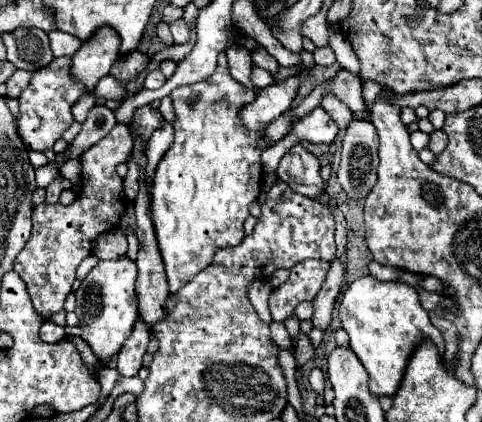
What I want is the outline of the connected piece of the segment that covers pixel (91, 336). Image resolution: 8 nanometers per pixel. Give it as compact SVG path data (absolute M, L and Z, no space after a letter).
M118 259L118 261L100 261L100 265L94 267L82 281L82 285L74 291L78 301L76 315L80 317L78 327L82 329L80 337L90 345L90 349L102 363L118 355L124 341L134 329L134 323L138 319L134 285L136 285L136 263L128 259Z

